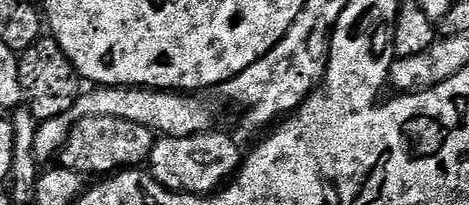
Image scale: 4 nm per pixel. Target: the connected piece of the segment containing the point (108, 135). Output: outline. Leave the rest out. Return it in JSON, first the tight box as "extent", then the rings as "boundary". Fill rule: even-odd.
{"extent":[60,116,155,176],"boundary":[[[88,116],[71,128],[60,151],[60,164],[83,176],[110,176],[149,163],[155,141],[155,131],[144,124],[132,124],[130,120],[116,119],[114,116]]]}

